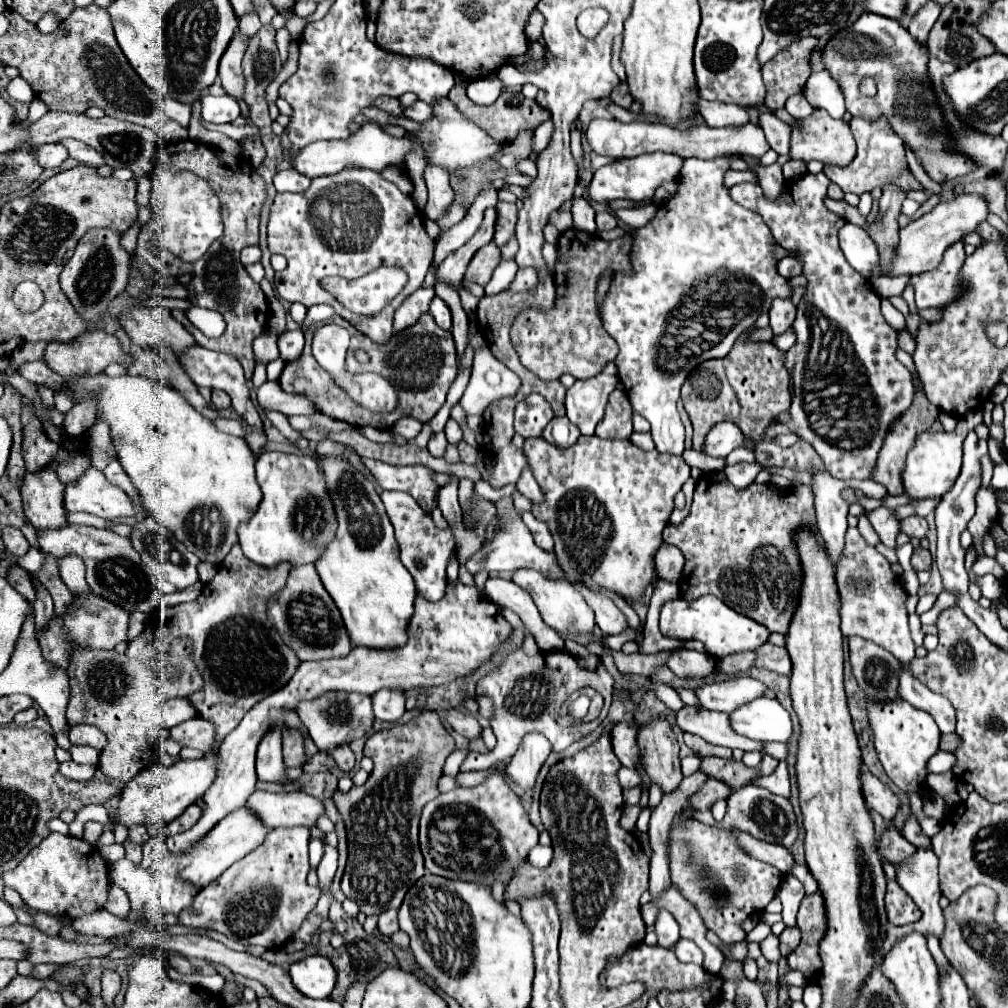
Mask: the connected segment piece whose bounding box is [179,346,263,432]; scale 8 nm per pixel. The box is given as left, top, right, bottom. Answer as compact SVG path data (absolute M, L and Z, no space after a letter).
M193 346L189 348L187 352L181 354L181 366L185 368L185 372L189 374L189 378L197 384L197 386L209 386L209 388L219 388L219 390L225 390L229 396L231 396L231 402L233 402L233 410L241 416L243 422L247 422L253 430L259 430L263 432L263 422L259 418L259 410L255 408L255 404L251 402L249 398L249 388L247 388L247 382L245 382L245 376L243 376L243 368L241 364L237 362L237 358L231 358L227 354L221 354L221 352L213 352L213 350L207 350L203 346Z

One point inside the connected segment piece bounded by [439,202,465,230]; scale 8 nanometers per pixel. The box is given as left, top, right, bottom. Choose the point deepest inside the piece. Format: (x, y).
(456, 212)

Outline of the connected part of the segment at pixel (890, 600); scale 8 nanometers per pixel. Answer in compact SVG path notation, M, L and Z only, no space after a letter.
M857 528L847 530L845 550L841 554L841 562L837 562L837 586L841 596L843 636L861 636L865 640L873 640L901 662L909 662L915 656L915 644L911 640L905 610L907 592L893 574L891 564L875 550L875 546L869 546L863 540Z

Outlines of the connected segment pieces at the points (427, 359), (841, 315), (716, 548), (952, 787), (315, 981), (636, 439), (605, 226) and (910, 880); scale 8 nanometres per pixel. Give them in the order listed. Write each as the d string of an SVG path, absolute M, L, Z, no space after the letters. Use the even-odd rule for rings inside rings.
M429 312L423 314L423 318L415 326L411 326L411 330L407 328L403 332L395 332L391 342L387 342L383 346L375 344L371 338L367 338L359 330L355 330L347 320L343 320L339 316L335 316L333 322L345 326L351 334L351 346L347 352L347 368L351 372L383 374L397 388L399 408L395 412L383 416L383 430L389 430L403 416L413 416L419 422L429 422L439 412L439 408L445 404L447 392L449 392L455 376L457 376L457 354L455 354L455 342L453 342L451 332L441 330L433 322L433 316ZM357 348L363 348L371 356L371 362L359 364L353 358L353 350L357 350Z
M823 172L803 174L793 182L791 192L785 190L775 202L769 202L765 200L759 184L743 182L731 188L731 198L743 208L761 214L779 246L789 252L799 252L799 260L803 262L803 276L809 280L807 292L797 306L797 318L793 322L797 342L785 354L785 366L791 376L793 402L789 410L791 420L783 424L779 434L797 434L799 438L807 440L833 478L867 480L873 474L877 454L893 420L897 420L913 402L913 382L907 368L895 358L897 332L885 322L881 314L881 298L873 292L869 280L865 280L847 264L839 248L837 232L845 220L829 212L823 204L829 184L831 182Z
M705 472L697 480L695 498L689 516L679 524L669 524L663 530L663 542L677 546L685 556L683 578L679 580L679 590L685 600L697 600L705 594L715 594L735 612L745 614L759 624L767 626L771 632L787 634L789 622L797 608L799 588L801 588L801 562L791 536L791 530L799 524L815 526L815 506L813 492L809 486L777 490L775 484L751 484L745 490L737 490L727 482L723 472Z
M952 772L943 774L930 773L927 776L927 784L936 794L944 798L956 791L957 777Z
M307 956L291 964L289 974L295 988L309 998L329 998L329 994L333 992L335 968L325 956Z
M635 432L635 434L631 436L631 442L633 442L635 446L639 446L641 450L653 450L653 448L655 448L655 444L653 444L653 438L651 438L651 434L649 434L649 432L647 432L647 434Z
M611 212L597 214L597 230L613 230L617 226L617 218Z
M919 848L911 858L907 858L899 868L897 868L897 882L899 886L913 898L913 902L919 906L919 910L923 912L923 918L917 920L915 924L907 924L905 928L901 930L891 930L891 924L889 924L889 932L887 932L887 940L885 940L885 946L891 948L899 938L903 938L905 934L911 934L911 932L919 932L919 934L933 934L937 938L941 938L943 930L945 930L945 918L943 918L943 912L939 908L939 898L941 898L941 890L939 890L939 876L937 876L937 856L933 854L933 850L923 850Z

